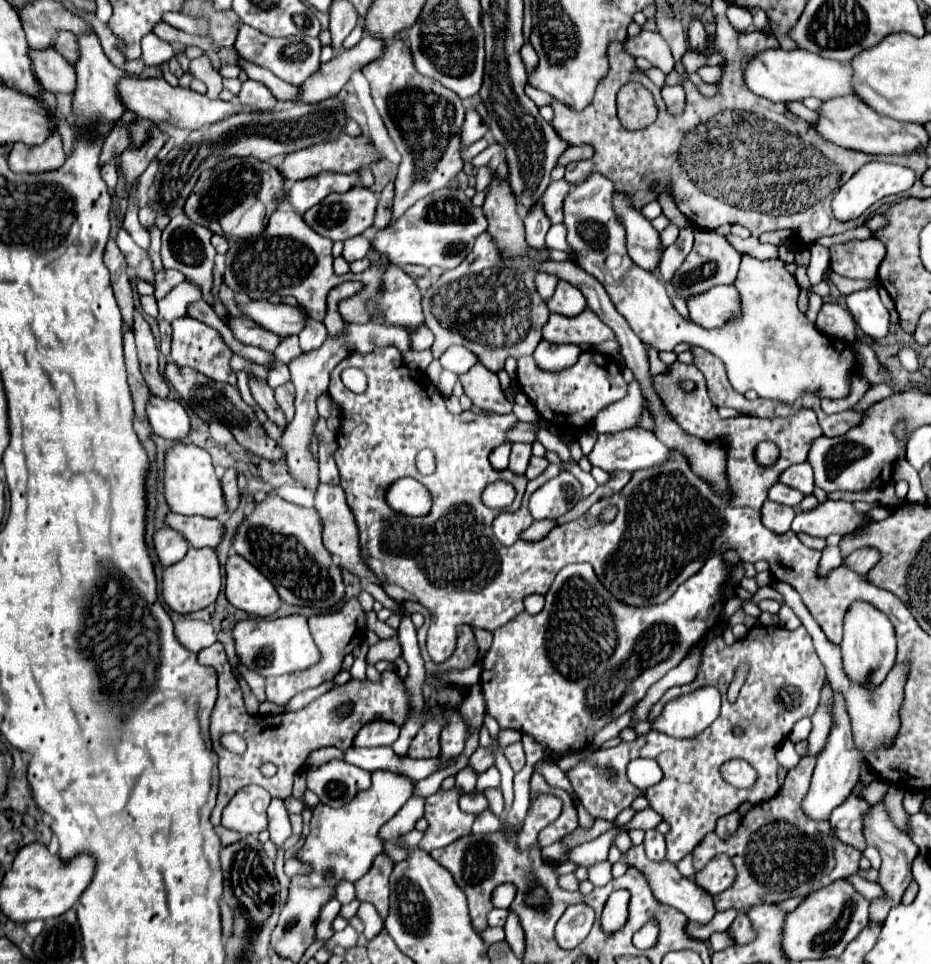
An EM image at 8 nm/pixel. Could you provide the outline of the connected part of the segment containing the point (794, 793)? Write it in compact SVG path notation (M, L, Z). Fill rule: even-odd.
M803 757L795 769L785 777L783 793L757 805L739 825L737 835L727 841L721 841L715 833L709 833L693 851L693 865L703 867L713 855L727 853L737 869L735 883L715 895L717 911L737 909L747 913L755 905L781 903L791 897L805 897L829 883L843 877L851 877L859 869L861 853L843 845L835 833L831 833L829 821L813 821L803 813L803 797L807 795L811 773L815 769L815 757ZM837 847L841 853L835 853ZM837 869L837 871L835 871Z

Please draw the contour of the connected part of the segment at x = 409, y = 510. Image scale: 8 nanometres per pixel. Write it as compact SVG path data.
M403 477L393 485L389 485L387 503L391 503L391 509L397 509L397 513L403 513L407 517L417 517L429 513L431 495L419 481Z

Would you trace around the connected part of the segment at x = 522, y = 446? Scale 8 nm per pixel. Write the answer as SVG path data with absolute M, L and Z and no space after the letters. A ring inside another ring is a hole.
M513 443L513 449L511 449L511 471L517 471L517 473L523 473L527 469L527 463L531 459L531 445L529 443Z

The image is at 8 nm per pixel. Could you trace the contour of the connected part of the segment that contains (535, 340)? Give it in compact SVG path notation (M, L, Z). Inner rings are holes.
M483 233L477 241L471 253L457 265L455 269L445 271L425 293L423 293L423 313L425 313L425 325L435 335L435 359L443 355L443 351L451 345L463 345L471 353L477 355L477 359L491 369L493 373L499 373L505 367L505 361L509 357L525 357L535 351L535 347L541 341L541 327L545 325L549 317L549 309L545 307L543 299L535 291L535 273L523 263L517 261L505 261L499 257L495 245L491 243L491 237Z

